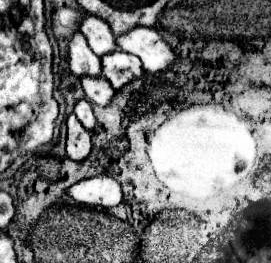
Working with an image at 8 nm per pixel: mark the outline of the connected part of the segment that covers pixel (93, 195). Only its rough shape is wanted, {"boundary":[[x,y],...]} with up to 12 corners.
{"boundary":[[108,175],[78,181],[68,189],[90,207],[124,201],[120,183]]}

